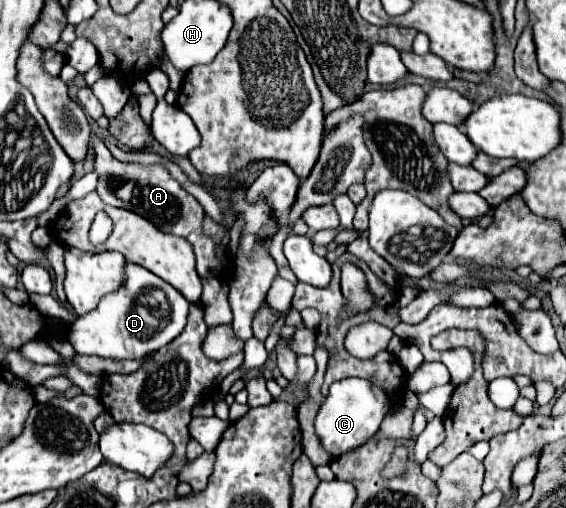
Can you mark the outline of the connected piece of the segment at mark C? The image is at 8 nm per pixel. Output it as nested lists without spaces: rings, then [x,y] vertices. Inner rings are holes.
[[[342,379],[330,385],[330,393],[320,407],[314,427],[316,433],[324,445],[324,449],[330,455],[342,455],[348,453],[360,445],[364,445],[378,429],[382,419],[394,411],[394,401],[386,395],[386,391],[378,385],[374,385],[368,379]]]

